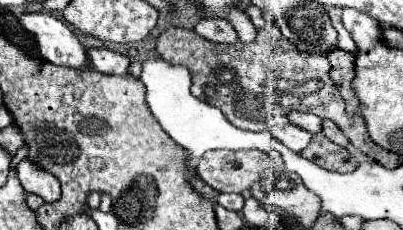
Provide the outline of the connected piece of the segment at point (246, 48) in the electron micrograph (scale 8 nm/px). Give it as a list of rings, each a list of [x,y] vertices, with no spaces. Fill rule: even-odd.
[[[265,24],[257,38],[249,44],[243,42],[235,42],[235,44],[213,44],[209,40],[203,40],[199,34],[195,34],[193,30],[185,30],[185,28],[169,28],[165,30],[159,40],[157,40],[157,52],[161,54],[161,58],[165,58],[171,64],[183,64],[189,68],[191,76],[193,76],[193,88],[191,92],[217,106],[225,118],[229,122],[233,122],[239,128],[260,132],[270,130],[271,125],[265,126],[261,122],[265,122],[271,116],[287,116],[291,110],[299,110],[299,112],[309,112],[321,118],[329,118],[333,120],[341,132],[351,140],[353,146],[357,146],[363,154],[367,154],[367,128],[363,124],[361,116],[349,118],[345,112],[345,102],[341,100],[341,96],[337,94],[333,80],[329,78],[329,60],[327,56],[305,56],[301,54],[283,34],[281,30],[277,30],[277,26],[273,24]],[[243,120],[259,120],[259,127],[243,127]]]

